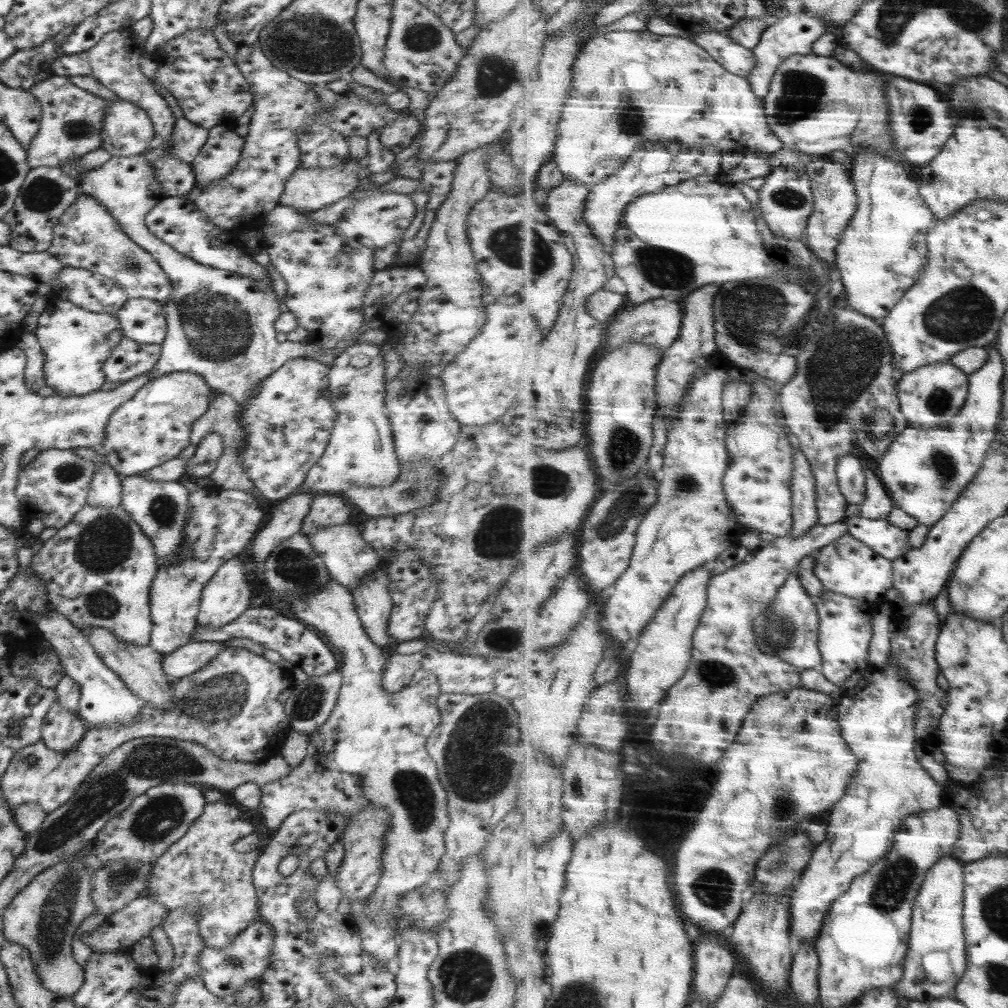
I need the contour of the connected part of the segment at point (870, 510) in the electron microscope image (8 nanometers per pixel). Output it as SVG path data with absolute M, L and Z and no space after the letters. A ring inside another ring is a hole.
M868 468L866 471L868 498L861 505L861 514L874 520L887 518L887 516L890 516L890 512L897 507L897 503L890 496L880 474L874 472L872 468Z

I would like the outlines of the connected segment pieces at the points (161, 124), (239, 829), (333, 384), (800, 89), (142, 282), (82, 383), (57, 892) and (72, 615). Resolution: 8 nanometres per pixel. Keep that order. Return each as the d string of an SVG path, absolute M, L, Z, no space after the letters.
M131 28L107 32L90 48L74 52L67 57L64 53L51 64L56 76L92 76L124 101L131 102L146 111L154 125L156 136L170 142L174 128L175 116L166 100L155 88L155 83L140 71L140 58L144 48L135 39Z
M221 801L207 803L184 836L153 864L146 895L159 900L167 912L199 902L199 935L210 948L226 948L239 932L258 920L258 897L251 874L264 849L236 852L234 848L238 839L254 833L252 823L237 807Z
M373 343L356 344L349 346L344 353L336 356L329 372L330 392L337 419L327 441L324 454L310 467L300 491L322 494L346 494L350 485L356 487L388 487L398 479L401 471L400 460L394 448L394 439L391 424L384 402L386 384L384 371L386 369L382 348Z
M832 55L791 56L774 75L770 92L764 97L772 130L788 149L811 155L844 150L854 155L874 147L894 157L900 164L911 167L911 160L895 146L886 76L876 70L852 68Z
M79 193L78 199L64 212L53 228L52 245L47 254L60 260L64 267L73 267L78 270L88 270L100 274L116 283L126 294L127 298L154 299L160 304L166 304L172 292L172 284L164 273L164 270L156 263L149 252L144 251L135 244L128 235L120 229L118 221L106 211L106 206L94 199L91 194Z
M62 299L54 300L40 314L35 334L45 356L46 385L63 397L99 391L105 382L103 364L124 338L116 315L89 311Z
M93 844L81 848L77 854L61 860L58 864L52 865L40 871L28 886L22 890L9 902L3 910L3 935L5 940L15 942L20 946L27 948L30 955L30 961L36 967L37 975L41 980L41 985L50 992L56 993L59 997L71 998L84 982L84 971L82 966L78 965L72 956L72 940L76 935L76 930L80 923L96 912L91 899L92 875L83 865L83 860L93 853Z
M87 501L68 524L58 529L32 557L31 568L47 584L48 602L51 610L66 617L81 631L93 626L107 628L116 638L144 646L151 637L151 606L149 590L159 571L152 543L142 532L130 513L120 506L106 508L92 506Z

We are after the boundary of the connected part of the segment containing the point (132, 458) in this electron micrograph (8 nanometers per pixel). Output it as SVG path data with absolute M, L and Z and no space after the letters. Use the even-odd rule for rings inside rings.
M169 372L153 378L108 419L102 450L105 460L122 477L128 477L178 457L190 444L193 422L209 409L213 391L192 372Z

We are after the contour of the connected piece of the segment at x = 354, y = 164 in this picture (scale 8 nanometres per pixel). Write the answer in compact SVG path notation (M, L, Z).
M350 155L340 164L328 169L298 167L285 182L284 192L280 197L279 204L308 211L319 210L332 205L354 192L359 183L359 178L357 178L359 170L364 167L367 167L367 165L363 165L362 161L352 158Z

